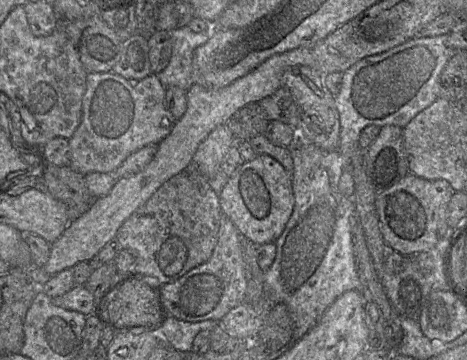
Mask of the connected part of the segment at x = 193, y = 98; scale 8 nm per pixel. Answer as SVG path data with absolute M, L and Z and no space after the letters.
M299 47L272 55L245 76L231 84L212 89L193 84L187 91L187 109L171 132L158 144L152 160L139 172L116 180L110 192L95 198L89 209L70 222L60 237L51 243L50 256L42 266L49 275L73 268L83 261L92 261L106 243L116 238L118 229L124 221L168 179L184 171L205 138L219 125L226 122L241 108L250 103L259 103L283 87L283 72L292 66L313 66L312 47Z

